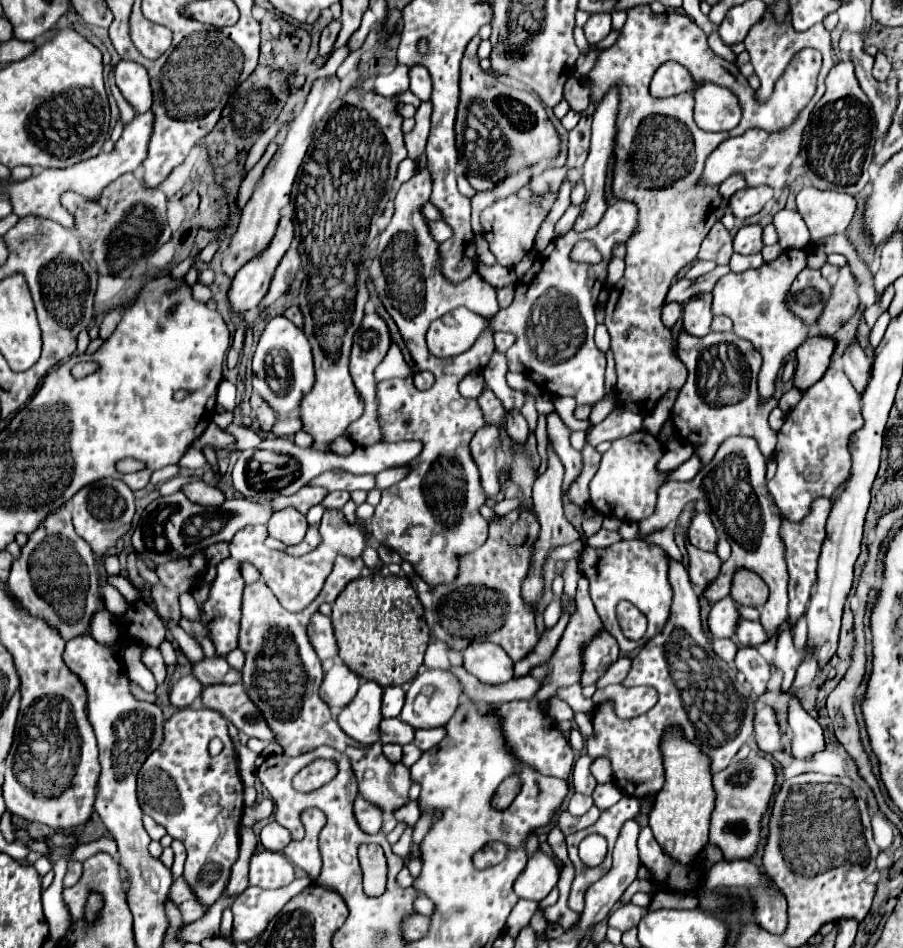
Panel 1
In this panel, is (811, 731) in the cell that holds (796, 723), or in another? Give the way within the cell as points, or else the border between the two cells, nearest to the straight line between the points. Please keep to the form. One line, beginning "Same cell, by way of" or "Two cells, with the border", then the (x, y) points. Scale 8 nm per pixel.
Same cell, by way of (803, 729)

